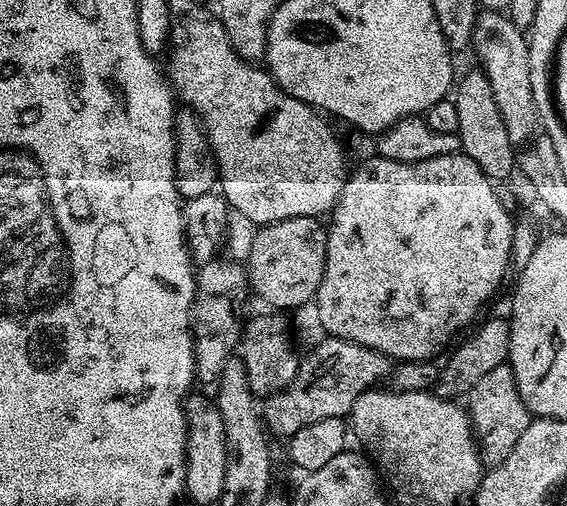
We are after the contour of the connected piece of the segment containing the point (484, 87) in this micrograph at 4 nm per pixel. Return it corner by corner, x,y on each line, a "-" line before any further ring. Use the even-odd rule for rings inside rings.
482,70
468,72
454,84
454,99
458,106
458,135
460,146
465,156
469,156
488,179
501,182
516,168
516,155
510,146
510,137
506,135
506,122
498,114
498,102
494,102
494,90

